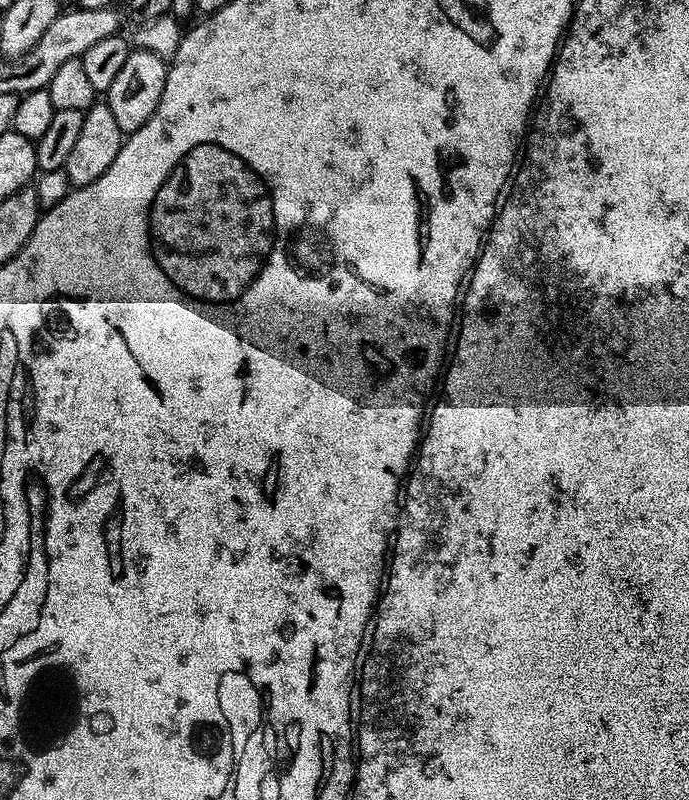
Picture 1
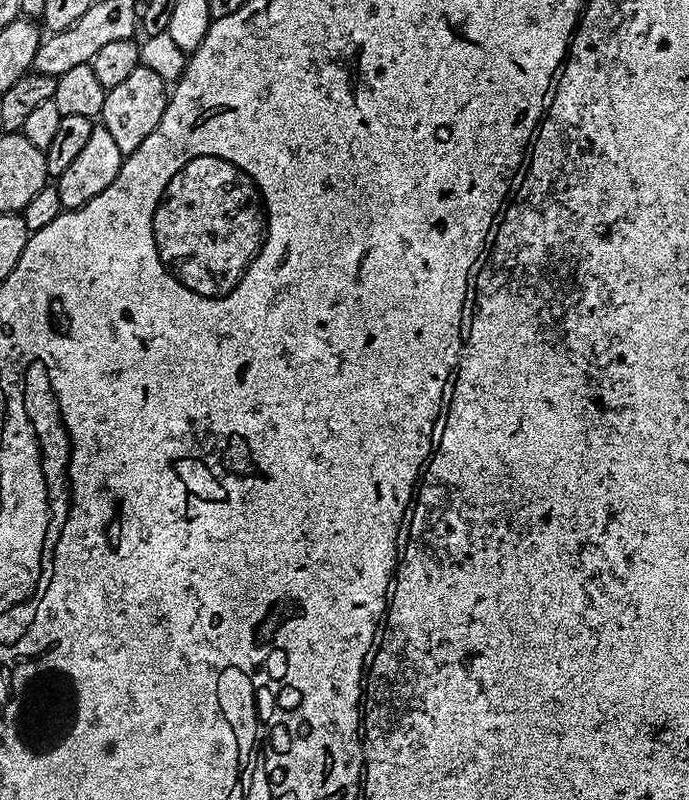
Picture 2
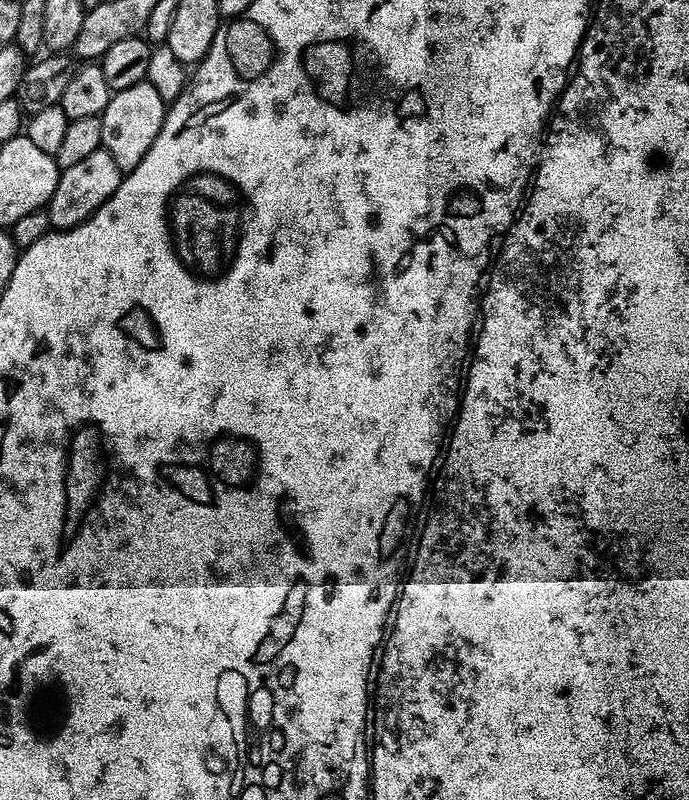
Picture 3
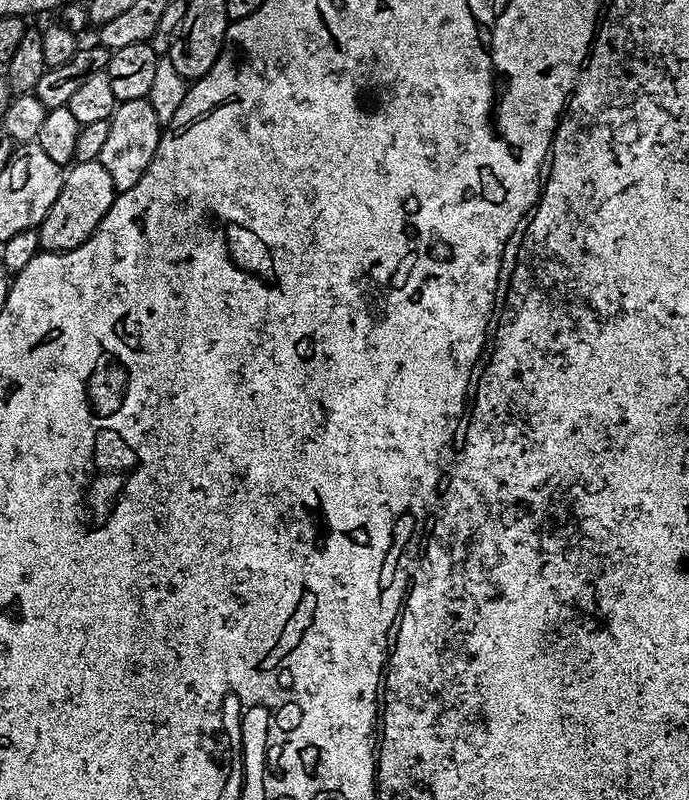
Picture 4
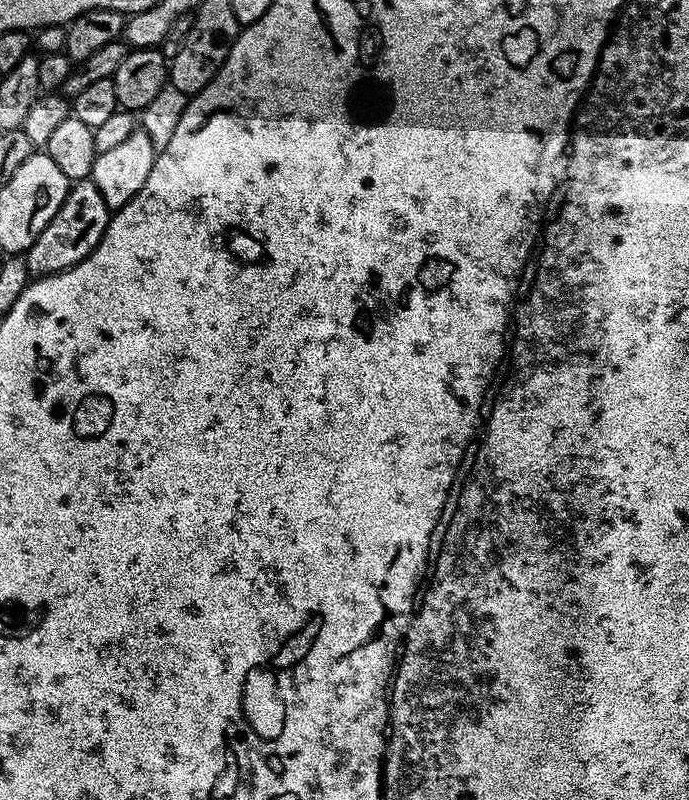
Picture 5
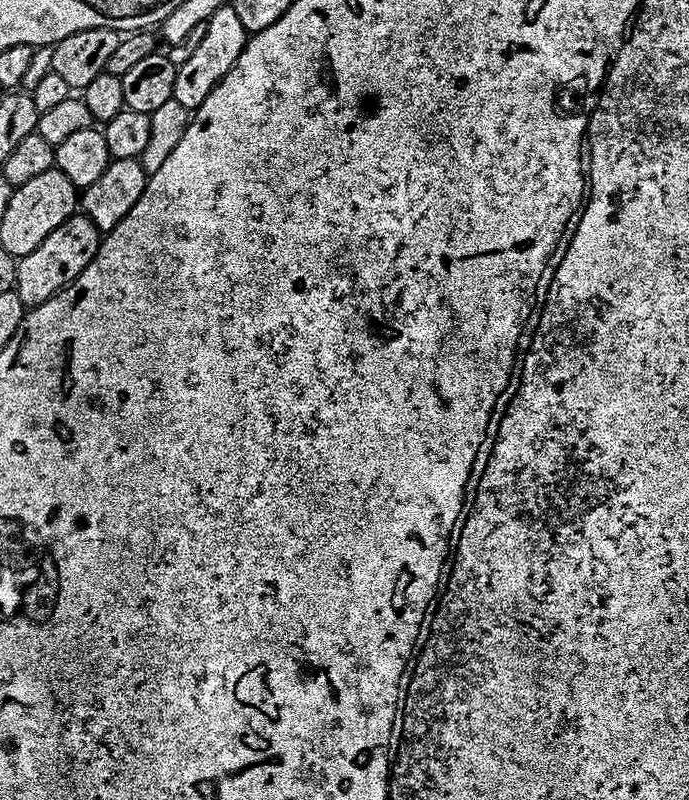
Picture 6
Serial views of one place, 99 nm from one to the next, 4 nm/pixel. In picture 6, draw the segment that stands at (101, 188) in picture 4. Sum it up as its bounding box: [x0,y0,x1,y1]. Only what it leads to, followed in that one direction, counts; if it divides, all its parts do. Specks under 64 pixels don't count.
[14,214,102,309]

